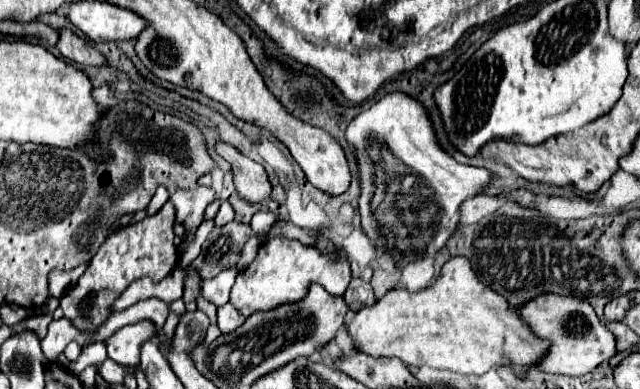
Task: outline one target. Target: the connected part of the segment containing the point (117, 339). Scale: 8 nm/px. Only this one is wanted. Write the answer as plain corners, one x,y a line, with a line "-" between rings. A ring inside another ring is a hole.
138,321
134,325
126,325
108,339
108,357
120,365
136,367
140,363
142,345
156,335
158,329
152,321

